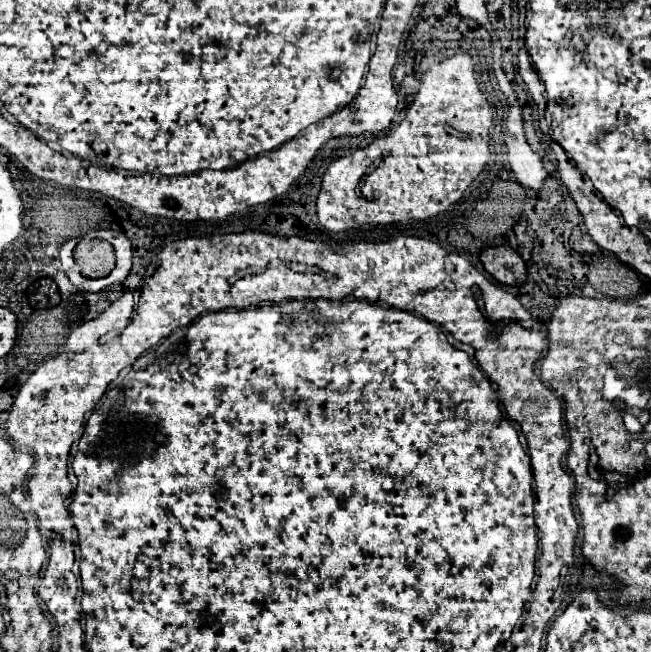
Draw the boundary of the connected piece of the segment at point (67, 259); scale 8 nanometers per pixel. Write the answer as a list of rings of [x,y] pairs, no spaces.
[[[81,237],[67,238],[62,242],[62,246],[60,246],[58,254],[56,254],[56,256],[60,258],[60,266],[58,266],[58,268],[60,268],[60,270],[64,270],[65,274],[66,272],[70,272],[70,268],[68,268],[68,266],[70,266],[70,264],[72,264],[72,260],[74,260],[73,251],[80,240]]]

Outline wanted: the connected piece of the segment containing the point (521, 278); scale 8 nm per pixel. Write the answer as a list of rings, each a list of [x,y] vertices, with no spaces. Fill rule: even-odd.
[[[496,246],[482,250],[480,262],[484,264],[486,272],[490,272],[500,284],[522,286],[526,282],[528,276],[526,262],[510,246]]]

